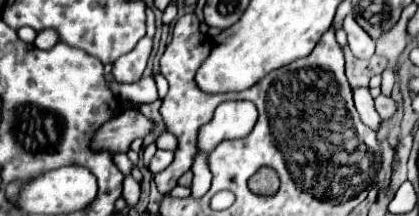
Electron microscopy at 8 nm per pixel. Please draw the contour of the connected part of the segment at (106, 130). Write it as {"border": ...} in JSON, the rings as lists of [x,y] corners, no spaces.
{"border":[[[125,110],[121,116],[103,124],[95,138],[95,150],[111,150],[111,152],[127,152],[131,142],[137,138],[145,138],[155,130],[151,118],[143,116],[139,110]]]}

